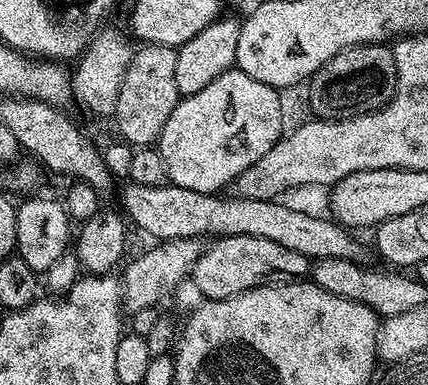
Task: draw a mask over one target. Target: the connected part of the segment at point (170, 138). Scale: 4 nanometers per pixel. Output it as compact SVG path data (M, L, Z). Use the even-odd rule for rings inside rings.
M232 69L221 73L217 81L209 81L201 93L193 93L180 98L165 121L157 140L157 149L161 153L161 161L165 161L167 178L181 189L193 189L197 193L210 195L222 192L226 185L234 184L236 177L245 173L253 161L265 157L269 149L284 134L283 103L279 100L280 92L269 85L261 85L261 81L253 81L244 71Z

